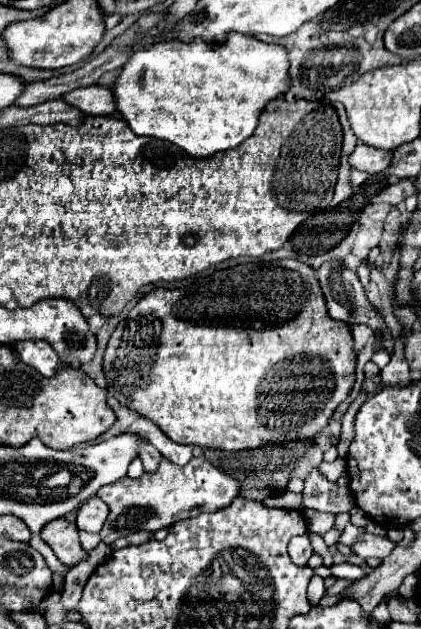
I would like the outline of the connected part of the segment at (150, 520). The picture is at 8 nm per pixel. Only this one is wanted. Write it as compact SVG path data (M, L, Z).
M205 456L191 458L185 466L177 466L167 458L161 460L159 468L149 474L145 472L141 478L121 478L115 484L103 486L97 490L97 496L109 506L109 518L101 530L101 540L105 544L115 542L117 538L125 538L135 530L143 532L157 532L161 528L169 528L175 522L195 518L199 514L217 512L229 506L233 498L241 492L241 484L233 478L215 468Z

